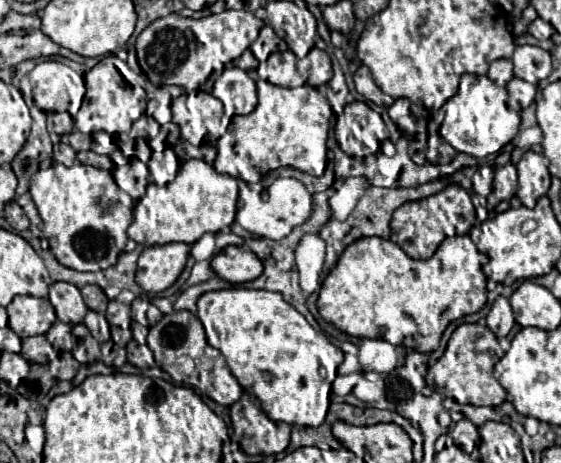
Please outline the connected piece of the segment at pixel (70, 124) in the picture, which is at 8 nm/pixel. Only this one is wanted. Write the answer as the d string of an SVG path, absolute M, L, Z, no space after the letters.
M50 112L47 113L47 129L49 133L70 134L74 130L74 120L68 112Z

